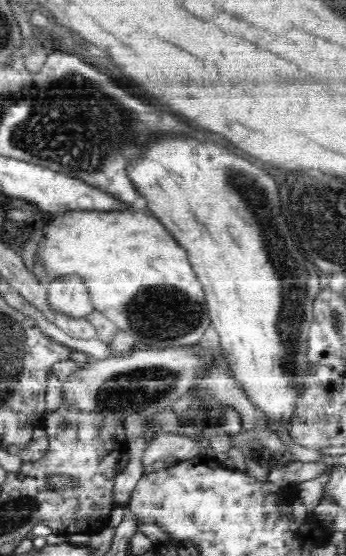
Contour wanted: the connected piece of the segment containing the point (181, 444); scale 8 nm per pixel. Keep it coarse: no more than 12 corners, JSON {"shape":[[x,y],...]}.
{"shape":[[157,431],[141,462],[153,466],[165,455],[199,459],[192,437]]}

